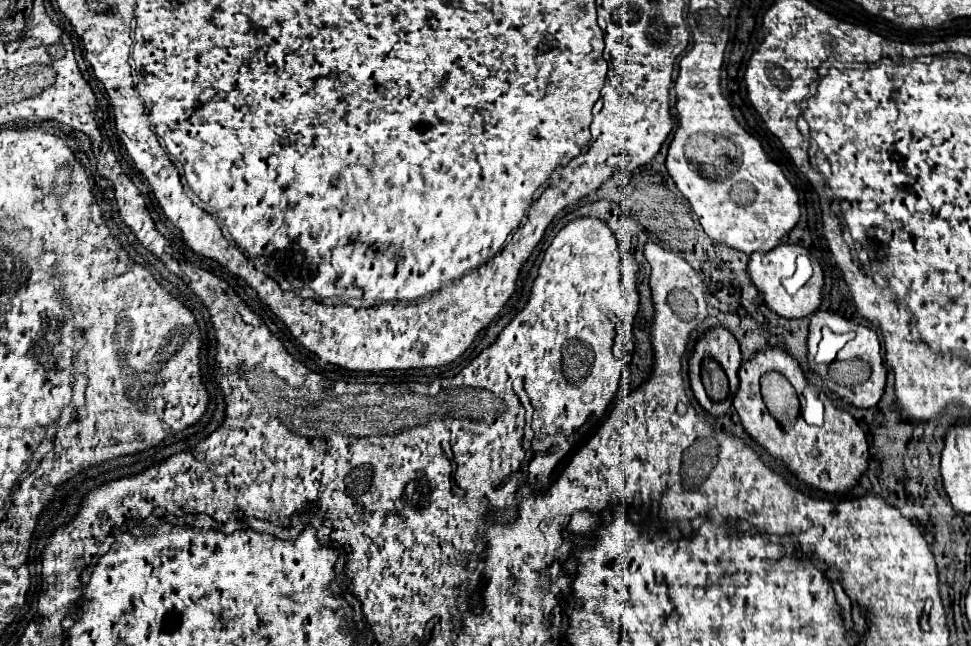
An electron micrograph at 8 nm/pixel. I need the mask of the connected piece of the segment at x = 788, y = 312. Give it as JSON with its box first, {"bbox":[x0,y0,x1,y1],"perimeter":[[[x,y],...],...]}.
{"bbox":[748,245,824,319],"perimeter":[[[778,245],[768,253],[752,253],[750,255],[750,263],[748,263],[748,275],[752,279],[752,283],[758,287],[758,291],[764,295],[768,307],[772,311],[776,311],[778,315],[786,317],[786,319],[800,319],[800,317],[808,317],[812,315],[820,303],[822,303],[822,287],[824,287],[824,271],[820,267],[820,263],[814,267],[814,275],[812,279],[798,289],[796,295],[788,295],[786,289],[782,287],[782,277],[792,275],[792,271],[796,271],[796,257],[800,253],[804,253],[806,249],[800,245]]]}

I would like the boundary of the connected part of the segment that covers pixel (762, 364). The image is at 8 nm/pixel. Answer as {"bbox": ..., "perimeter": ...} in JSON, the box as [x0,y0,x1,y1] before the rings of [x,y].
{"bbox":[734,349,868,493],"perimeter":[[[766,349],[766,351],[754,353],[748,361],[744,361],[738,371],[740,385],[734,395],[734,409],[738,411],[740,421],[742,421],[744,429],[748,431],[748,435],[758,445],[762,445],[772,457],[784,461],[802,481],[806,481],[806,485],[812,485],[826,493],[844,493],[844,491],[852,489],[868,465],[866,463],[868,441],[866,441],[864,431],[858,427],[856,419],[850,413],[838,409],[826,397],[824,399],[826,401],[826,417],[824,417],[822,427],[810,427],[806,421],[800,419],[796,423],[796,427],[792,429],[792,433],[788,433],[786,429],[780,429],[780,423],[774,421],[774,417],[768,413],[768,409],[760,397],[758,379],[768,369],[776,369],[776,371],[784,373],[784,377],[788,377],[788,381],[792,381],[798,395],[806,387],[806,379],[802,375],[798,361],[790,353],[784,353],[784,349]]]}

